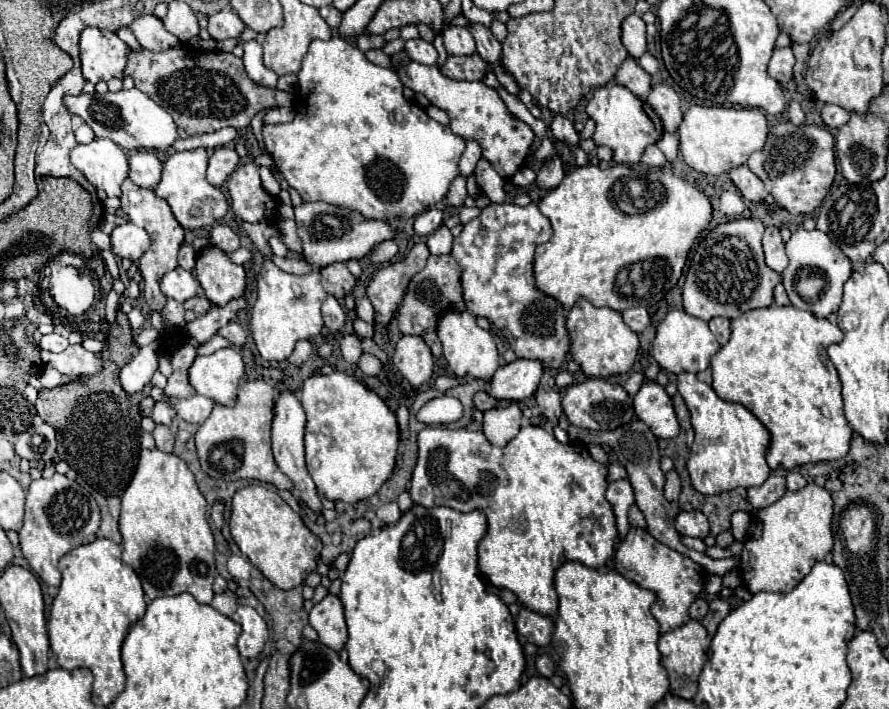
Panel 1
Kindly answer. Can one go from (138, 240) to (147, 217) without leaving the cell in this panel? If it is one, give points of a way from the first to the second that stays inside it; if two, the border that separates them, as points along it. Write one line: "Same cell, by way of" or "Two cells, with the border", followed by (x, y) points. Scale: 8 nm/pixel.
Two cells, with the border (128, 221), (143, 227), (150, 238), (148, 250), (141, 256), (136, 265)

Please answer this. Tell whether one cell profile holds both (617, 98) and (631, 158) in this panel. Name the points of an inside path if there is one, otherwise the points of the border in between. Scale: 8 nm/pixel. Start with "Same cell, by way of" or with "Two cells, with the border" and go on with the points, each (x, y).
Same cell, by way of (630, 128)

